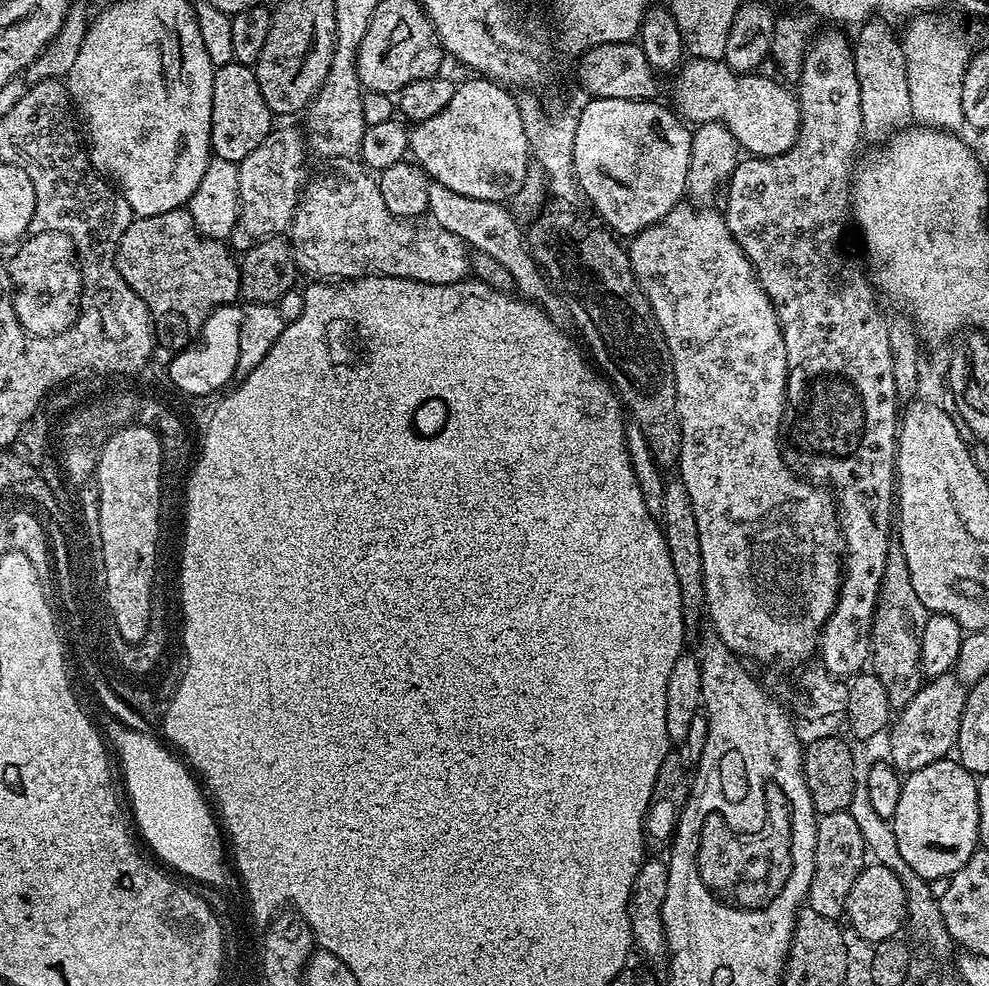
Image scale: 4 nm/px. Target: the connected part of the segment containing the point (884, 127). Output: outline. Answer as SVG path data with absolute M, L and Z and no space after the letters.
M880 16L865 21L859 27L858 38L853 45L859 102L862 106L863 137L867 141L874 141L874 144L883 143L895 131L905 127L911 117L905 54L899 35L894 34L887 22L890 23Z

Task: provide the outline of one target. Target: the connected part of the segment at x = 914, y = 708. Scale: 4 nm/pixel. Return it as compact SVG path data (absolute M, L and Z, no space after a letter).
M952 672L933 676L921 685L909 704L899 709L890 728L892 737L888 740L888 752L892 755L890 763L896 771L907 774L922 770L922 766L945 759L955 749L967 697L968 688Z

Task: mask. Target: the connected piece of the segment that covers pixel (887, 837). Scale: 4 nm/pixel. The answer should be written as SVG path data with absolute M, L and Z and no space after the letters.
M864 782L857 783L854 790L854 798L848 807L848 813L854 818L854 822L858 822L858 830L862 830L862 838L864 839L864 847L869 853L872 852L877 861L885 864L890 870L894 870L900 876L901 882L904 883L904 889L908 892L908 915L907 919L912 920L920 927L922 935L928 939L928 944L936 952L944 952L948 947L953 947L954 941L952 935L946 930L944 919L942 918L942 910L940 909L939 899L931 896L929 881L921 878L917 872L910 870L910 866L906 862L906 858L902 858L902 850L898 850L898 838L894 838L894 830L891 823L882 818L881 815L874 810L870 804L870 797L867 793L867 786Z

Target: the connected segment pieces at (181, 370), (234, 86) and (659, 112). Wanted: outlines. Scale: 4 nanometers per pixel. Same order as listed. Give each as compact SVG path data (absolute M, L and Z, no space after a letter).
M224 305L213 310L200 328L197 340L181 349L168 366L171 382L185 397L202 398L215 395L235 377L241 346L242 306Z
M235 62L230 64L219 65L215 69L216 77L214 78L214 94L212 95L212 151L211 155L218 160L228 160L234 165L239 165L242 158L246 158L246 154L250 154L250 150L254 150L254 146L258 146L267 138L269 132L274 127L274 117L272 111L266 106L266 102L262 98L262 90L258 90L258 78L256 77L255 71L249 65L237 64Z
M592 98L578 112L578 128L574 137L573 170L585 201L596 207L603 223L617 237L631 238L664 220L670 210L685 199L690 170L692 132L689 125L673 109L663 108L655 99Z

